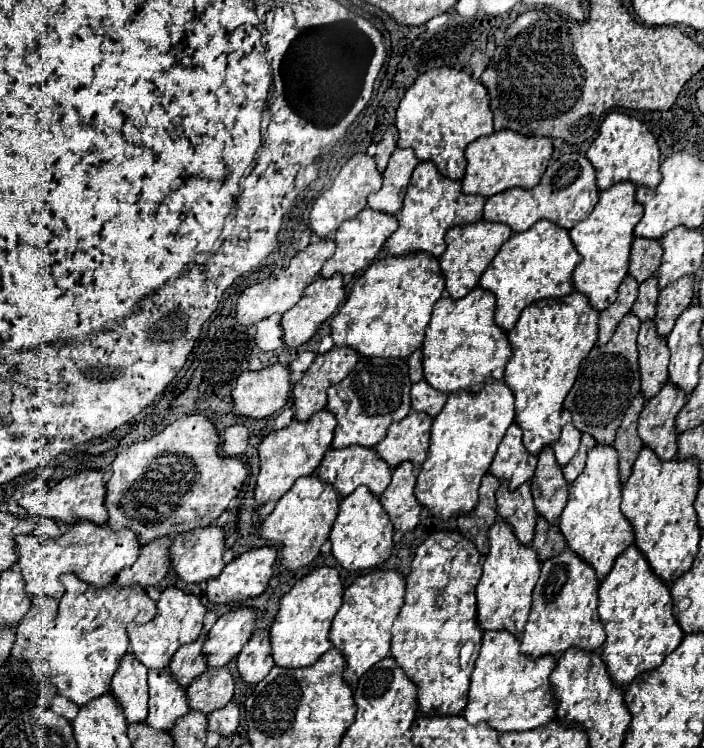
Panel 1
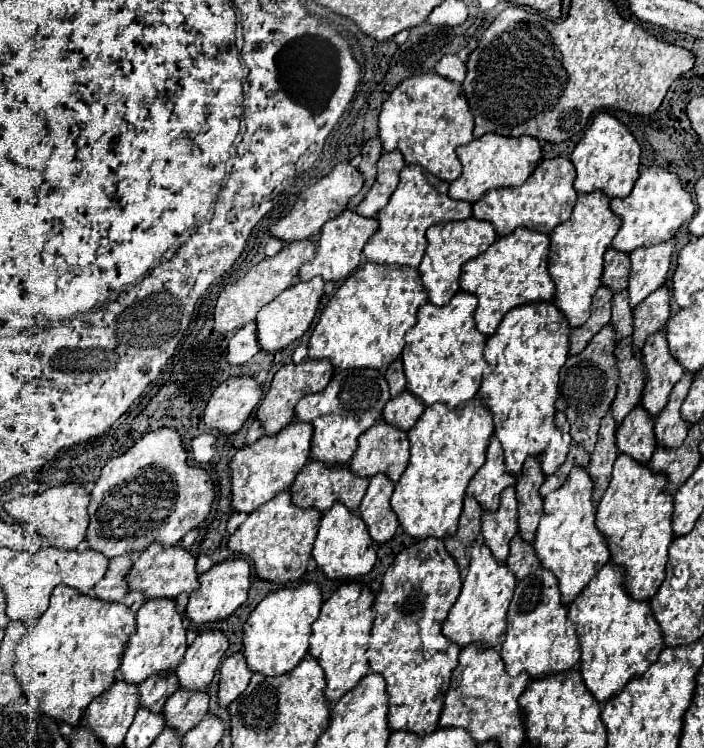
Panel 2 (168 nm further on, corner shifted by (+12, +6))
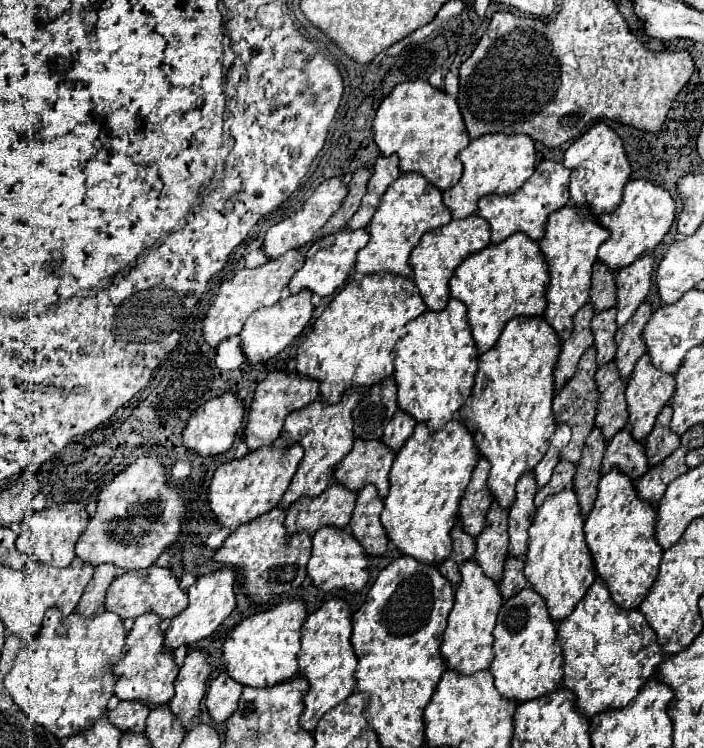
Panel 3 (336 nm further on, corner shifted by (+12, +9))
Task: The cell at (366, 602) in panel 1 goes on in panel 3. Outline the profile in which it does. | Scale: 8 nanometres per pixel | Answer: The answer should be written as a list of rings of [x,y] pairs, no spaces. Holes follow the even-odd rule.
[[[332,597],[326,601],[318,611],[310,613],[304,621],[302,633],[300,633],[300,653],[298,653],[298,673],[310,681],[310,691],[306,693],[306,709],[300,717],[300,725],[308,731],[314,731],[320,717],[340,705],[344,699],[348,699],[354,693],[356,687],[356,667],[358,657],[350,643],[352,635],[352,609],[350,603]]]

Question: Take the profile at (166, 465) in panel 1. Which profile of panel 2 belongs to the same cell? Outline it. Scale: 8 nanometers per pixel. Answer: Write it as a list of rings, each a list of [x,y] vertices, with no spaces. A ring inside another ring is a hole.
[[[172,428],[148,432],[126,454],[110,460],[90,494],[90,524],[86,542],[108,558],[138,554],[150,544],[178,544],[190,530],[210,514],[214,502],[214,484],[210,476],[186,464],[186,450],[180,434]]]

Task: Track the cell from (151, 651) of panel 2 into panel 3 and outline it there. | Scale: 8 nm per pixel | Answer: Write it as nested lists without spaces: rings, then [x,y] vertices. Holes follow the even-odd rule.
[[[152,611],[136,617],[134,627],[128,635],[128,653],[116,665],[114,673],[120,675],[114,693],[124,699],[142,699],[148,705],[168,703],[174,695],[174,681],[178,677],[178,665],[174,661],[174,653],[164,647],[164,631],[160,627],[160,617]]]

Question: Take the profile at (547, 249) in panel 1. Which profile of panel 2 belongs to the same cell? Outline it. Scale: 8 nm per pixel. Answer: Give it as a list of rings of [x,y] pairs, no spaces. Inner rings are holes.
[[[516,228],[510,236],[500,236],[486,252],[462,266],[460,290],[472,292],[478,298],[474,318],[484,336],[492,336],[512,308],[528,302],[550,302],[554,298],[554,282],[548,274],[548,246],[550,240],[546,234]]]

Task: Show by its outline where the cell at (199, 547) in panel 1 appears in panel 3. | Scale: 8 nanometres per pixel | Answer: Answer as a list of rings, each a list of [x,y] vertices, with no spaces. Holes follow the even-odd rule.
[[[146,567],[138,571],[128,571],[112,581],[108,589],[106,609],[120,615],[122,619],[138,617],[144,611],[152,611],[160,615],[160,619],[170,619],[178,615],[186,607],[186,591],[180,587],[180,579],[168,567]]]

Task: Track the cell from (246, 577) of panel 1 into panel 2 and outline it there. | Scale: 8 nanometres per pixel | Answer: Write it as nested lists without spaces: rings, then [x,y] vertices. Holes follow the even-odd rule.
[[[244,558],[214,564],[208,572],[200,576],[200,588],[192,592],[186,606],[186,616],[194,626],[204,626],[208,622],[222,622],[240,604],[244,604],[244,600],[248,598],[248,588],[250,588],[250,566]]]

